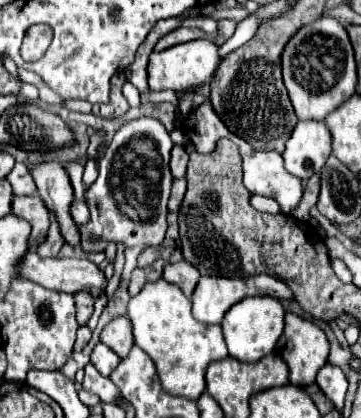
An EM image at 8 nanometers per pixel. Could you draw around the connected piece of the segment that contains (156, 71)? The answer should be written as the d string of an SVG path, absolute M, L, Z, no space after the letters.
M192 40L178 46L172 46L162 52L152 52L148 62L148 84L150 90L186 90L186 88L200 88L202 84L210 82L218 64L220 54L218 46L210 40Z

